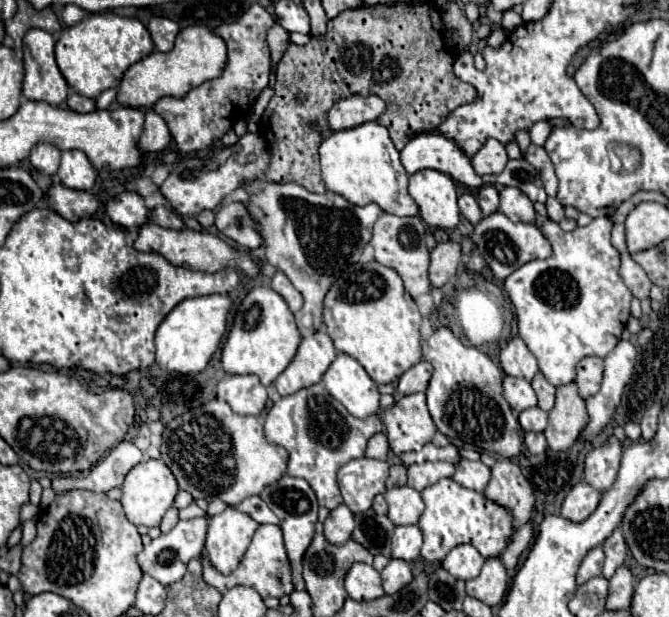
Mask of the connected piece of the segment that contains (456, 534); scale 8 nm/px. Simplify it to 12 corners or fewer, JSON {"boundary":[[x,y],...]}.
{"boundary":[[452,479],[422,491],[422,557],[500,557],[512,517]]}

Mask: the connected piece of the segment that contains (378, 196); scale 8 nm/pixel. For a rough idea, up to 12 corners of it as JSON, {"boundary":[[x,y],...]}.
{"boundary":[[386,127],[330,129],[322,181],[360,207],[418,215]]}

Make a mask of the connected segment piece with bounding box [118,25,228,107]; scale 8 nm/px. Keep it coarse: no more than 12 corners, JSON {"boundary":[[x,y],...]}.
{"boundary":[[210,27],[178,33],[168,53],[134,63],[118,103],[152,107],[184,97],[226,65],[226,43]]}

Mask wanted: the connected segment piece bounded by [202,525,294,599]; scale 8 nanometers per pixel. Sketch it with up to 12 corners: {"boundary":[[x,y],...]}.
{"boundary":[[260,525],[230,577],[210,569],[204,581],[220,593],[236,585],[266,597],[294,591],[278,525]]}

